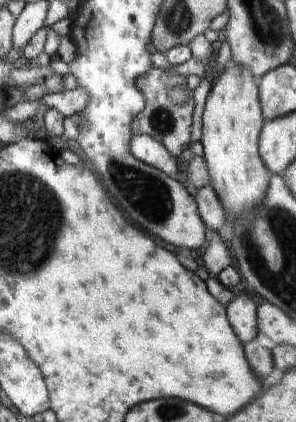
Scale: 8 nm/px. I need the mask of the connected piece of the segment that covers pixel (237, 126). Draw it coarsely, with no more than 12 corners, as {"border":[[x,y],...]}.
{"border":[[230,62],[211,83],[201,136],[230,219],[271,173],[258,151],[257,80]]}

